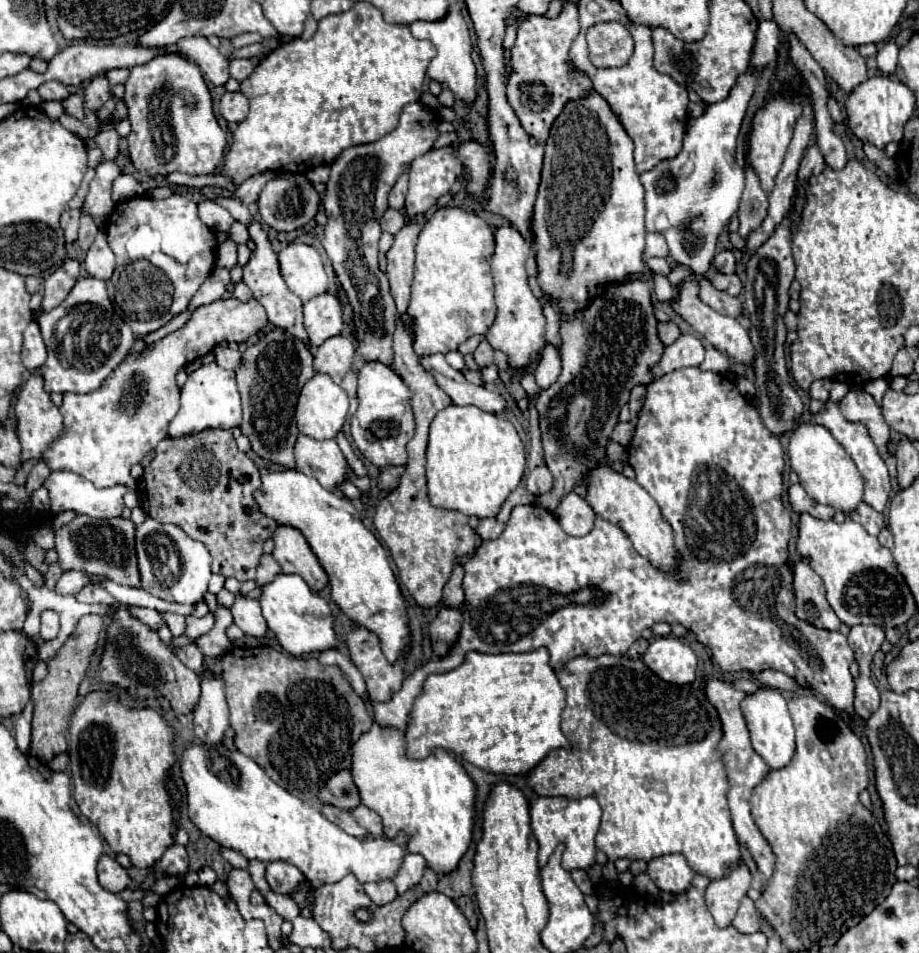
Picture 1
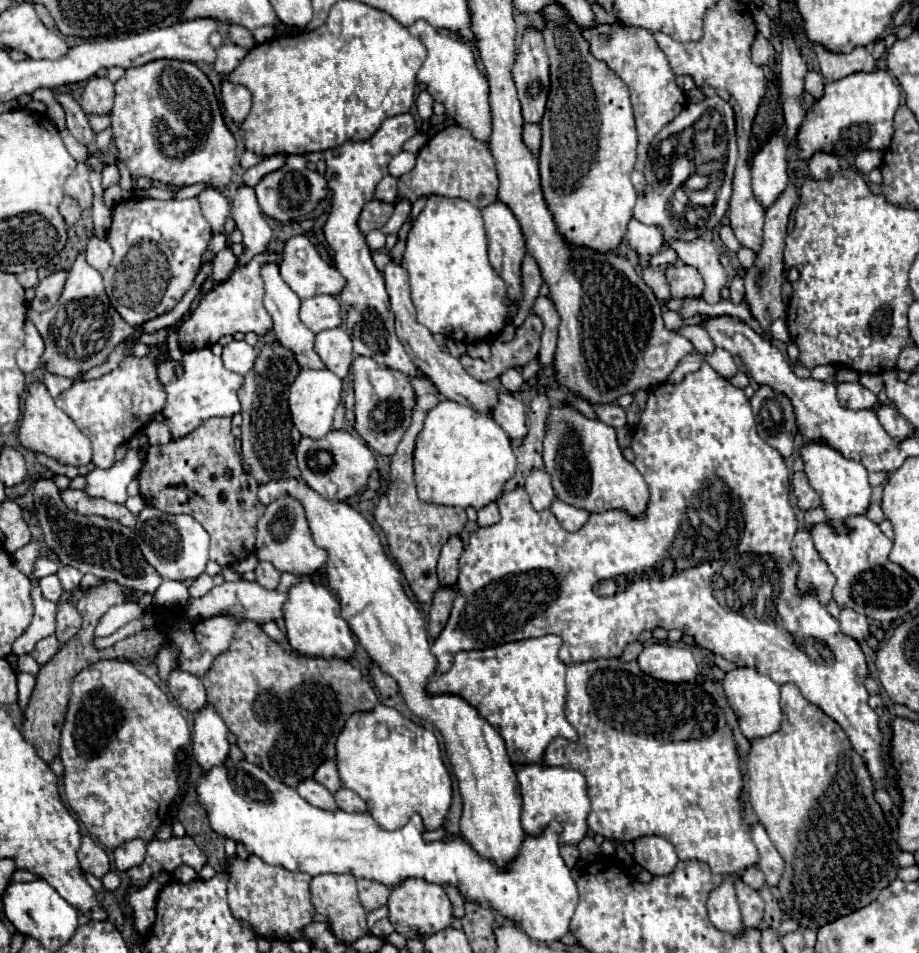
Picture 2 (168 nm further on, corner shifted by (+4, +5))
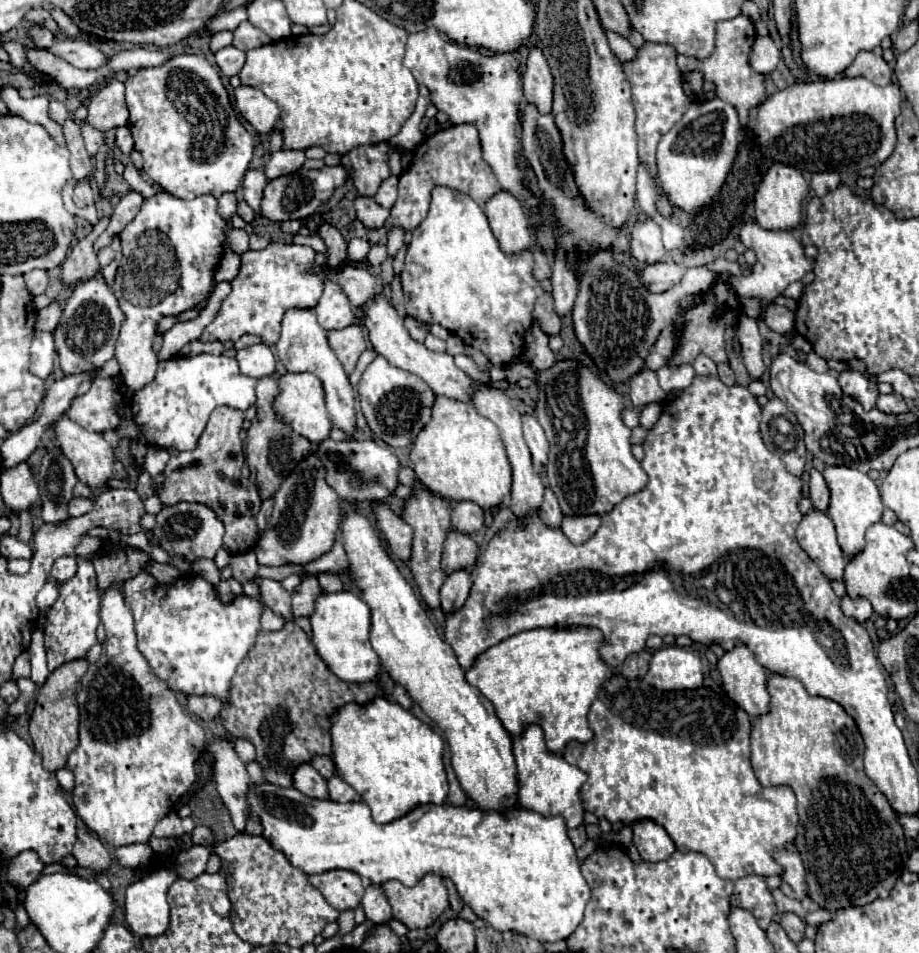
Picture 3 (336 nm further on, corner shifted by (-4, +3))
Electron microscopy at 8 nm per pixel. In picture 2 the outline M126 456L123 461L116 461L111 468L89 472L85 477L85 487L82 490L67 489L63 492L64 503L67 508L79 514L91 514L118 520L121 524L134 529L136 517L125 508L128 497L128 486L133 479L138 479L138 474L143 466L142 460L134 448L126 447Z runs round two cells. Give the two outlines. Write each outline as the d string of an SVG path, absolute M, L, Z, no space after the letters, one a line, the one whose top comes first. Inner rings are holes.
M126 447L126 456L123 461L116 461L111 468L106 470L95 470L89 472L85 477L85 487L82 492L85 492L88 498L99 498L108 500L115 504L124 504L128 497L128 486L133 479L138 479L138 474L143 466L142 460L134 448Z
M67 489L63 492L64 503L67 508L79 514L91 514L118 520L121 524L134 529L136 517L125 508L124 504L111 503L105 499L88 498L82 490Z

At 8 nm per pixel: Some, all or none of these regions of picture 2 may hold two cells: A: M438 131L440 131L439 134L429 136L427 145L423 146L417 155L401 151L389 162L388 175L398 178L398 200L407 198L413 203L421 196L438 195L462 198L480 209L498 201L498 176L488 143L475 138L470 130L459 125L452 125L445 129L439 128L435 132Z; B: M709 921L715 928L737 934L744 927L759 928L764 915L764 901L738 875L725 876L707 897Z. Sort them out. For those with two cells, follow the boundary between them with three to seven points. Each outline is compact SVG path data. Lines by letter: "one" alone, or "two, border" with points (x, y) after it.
A: two, border (416, 155), (413, 166), (398, 178)
B: two, border (740, 879), (733, 886), (739, 906), (740, 918), (744, 926)

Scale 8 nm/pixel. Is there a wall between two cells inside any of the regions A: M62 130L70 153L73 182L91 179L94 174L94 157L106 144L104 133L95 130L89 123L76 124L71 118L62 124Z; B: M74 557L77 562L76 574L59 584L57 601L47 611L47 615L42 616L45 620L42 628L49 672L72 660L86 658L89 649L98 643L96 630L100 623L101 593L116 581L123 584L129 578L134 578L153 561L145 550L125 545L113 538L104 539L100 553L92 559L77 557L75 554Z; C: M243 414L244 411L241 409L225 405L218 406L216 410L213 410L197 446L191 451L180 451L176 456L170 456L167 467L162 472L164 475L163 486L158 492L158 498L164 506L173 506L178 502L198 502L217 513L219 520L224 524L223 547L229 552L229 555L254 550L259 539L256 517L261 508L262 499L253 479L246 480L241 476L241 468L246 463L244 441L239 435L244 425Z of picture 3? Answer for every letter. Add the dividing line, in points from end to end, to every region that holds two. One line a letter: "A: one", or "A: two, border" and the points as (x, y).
A: two, border (80, 125), (85, 149), (93, 157)
B: two, border (91, 559), (96, 576), (100, 593)
C: one

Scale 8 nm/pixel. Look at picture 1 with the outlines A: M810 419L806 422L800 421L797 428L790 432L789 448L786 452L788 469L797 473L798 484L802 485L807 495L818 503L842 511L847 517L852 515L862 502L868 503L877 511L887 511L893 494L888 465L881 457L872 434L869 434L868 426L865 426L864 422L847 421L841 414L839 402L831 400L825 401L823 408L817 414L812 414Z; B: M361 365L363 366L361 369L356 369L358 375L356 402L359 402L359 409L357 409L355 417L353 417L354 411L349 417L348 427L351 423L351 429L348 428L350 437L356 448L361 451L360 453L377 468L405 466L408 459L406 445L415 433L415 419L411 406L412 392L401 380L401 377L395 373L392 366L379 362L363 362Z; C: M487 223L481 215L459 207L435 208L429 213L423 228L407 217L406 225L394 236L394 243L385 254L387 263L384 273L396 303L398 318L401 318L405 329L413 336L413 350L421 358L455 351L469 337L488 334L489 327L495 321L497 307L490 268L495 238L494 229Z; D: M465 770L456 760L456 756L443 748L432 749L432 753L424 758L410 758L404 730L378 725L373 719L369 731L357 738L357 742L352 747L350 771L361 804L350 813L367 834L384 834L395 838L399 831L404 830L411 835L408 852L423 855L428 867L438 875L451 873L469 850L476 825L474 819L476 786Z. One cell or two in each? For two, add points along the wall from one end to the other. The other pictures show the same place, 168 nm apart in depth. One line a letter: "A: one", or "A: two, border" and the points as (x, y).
A: two, border (810, 420), (824, 426), (852, 459), (864, 480), (863, 501)
B: one
C: two, border (421, 228), (414, 244), (413, 278), (407, 307), (408, 313), (413, 318), (413, 336)
D: two, border (361, 804), (372, 808), (378, 814), (383, 833)

